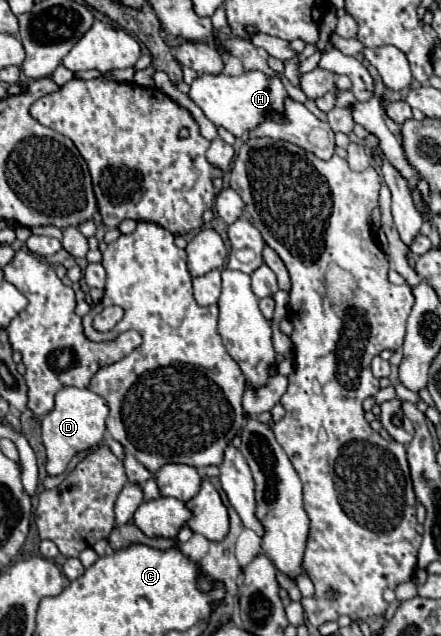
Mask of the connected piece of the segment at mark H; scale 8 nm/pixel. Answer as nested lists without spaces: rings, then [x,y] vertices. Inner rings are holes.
[[[246,71],[244,74],[232,77],[226,74],[200,74],[190,88],[190,100],[196,102],[208,120],[216,126],[226,128],[236,138],[248,136],[250,130],[260,126],[264,120],[284,122],[284,100],[288,98],[282,82],[271,78],[260,71]],[[232,98],[236,98],[232,102]]]

